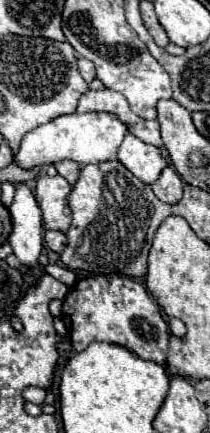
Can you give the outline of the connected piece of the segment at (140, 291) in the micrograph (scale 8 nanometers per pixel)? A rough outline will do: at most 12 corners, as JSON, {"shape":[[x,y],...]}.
{"shape":[[86,277],[62,319],[80,353],[130,345],[166,363],[168,325],[130,277]]}

